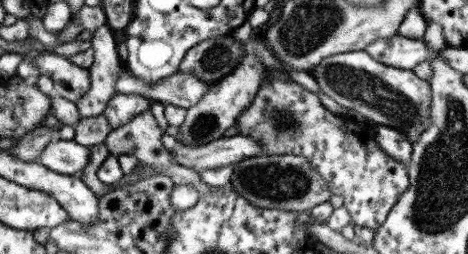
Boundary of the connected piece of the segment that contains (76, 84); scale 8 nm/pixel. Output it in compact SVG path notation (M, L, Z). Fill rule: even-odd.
M25 53L24 59L34 61L41 76L50 76L54 82L54 94L71 102L77 102L87 93L91 86L90 69L75 65L69 58L47 53Z

